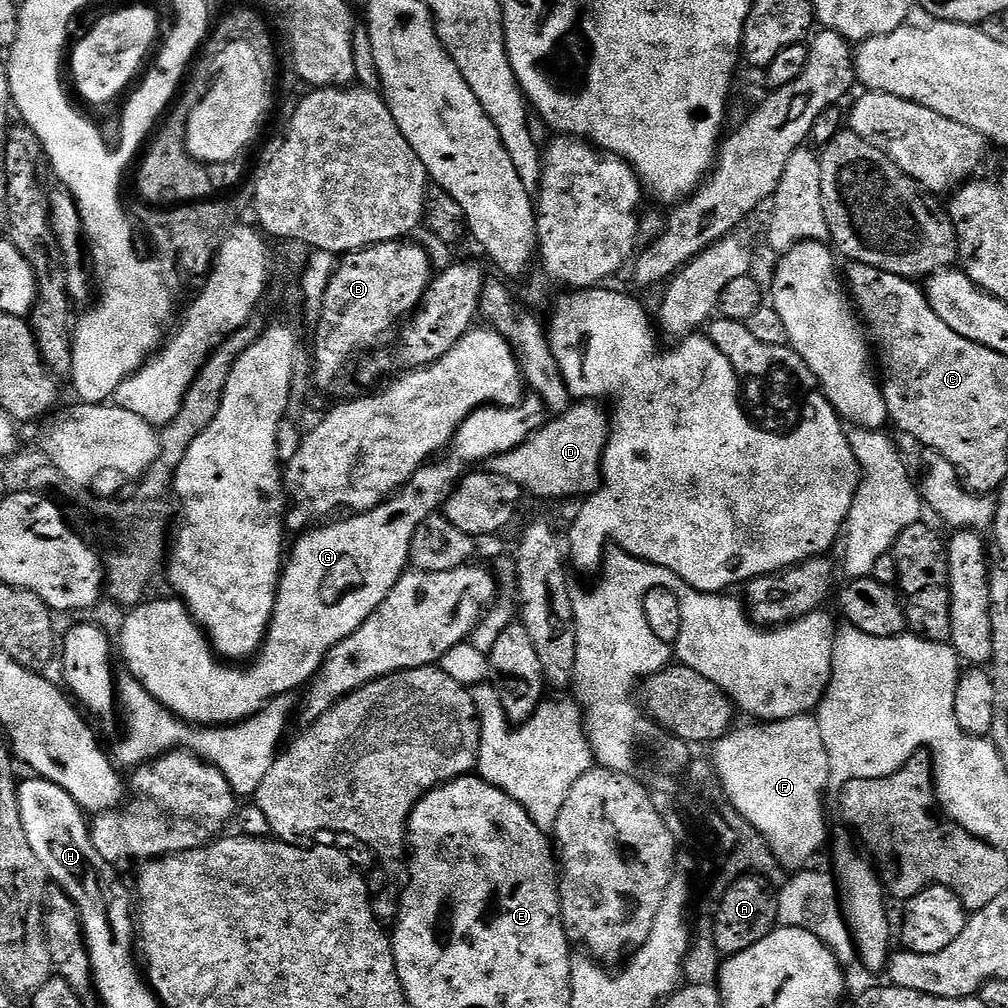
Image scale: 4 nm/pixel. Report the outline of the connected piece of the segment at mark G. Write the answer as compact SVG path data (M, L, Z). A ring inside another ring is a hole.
M531 394L525 395L523 401L514 408L489 406L474 410L464 419L462 426L458 426L456 437L446 455L440 458L445 460L437 459L419 468L399 492L377 504L369 512L336 518L331 522L309 527L303 534L297 535L296 545L293 548L291 545L280 573L280 589L276 591L272 621L264 635L264 643L251 662L243 666L221 662L203 628L189 614L183 600L149 599L131 609L123 617L118 629L118 652L119 655L120 652L124 655L127 673L138 678L138 682L146 686L148 693L158 702L162 702L162 706L166 706L166 710L170 710L172 715L193 726L239 724L240 721L249 720L251 716L258 714L276 696L296 692L300 687L303 689L328 657L328 651L338 646L338 642L350 638L350 634L354 634L354 630L358 630L358 626L362 626L362 622L366 622L366 618L370 618L370 614L374 614L374 610L378 610L378 606L386 602L386 594L394 590L394 586L409 567L408 555L418 526L422 526L426 518L441 511L445 497L459 484L460 477L469 471L470 466L483 465L498 454L506 454L522 446L522 442L526 442L530 434L548 423L549 419L550 413L542 398Z

